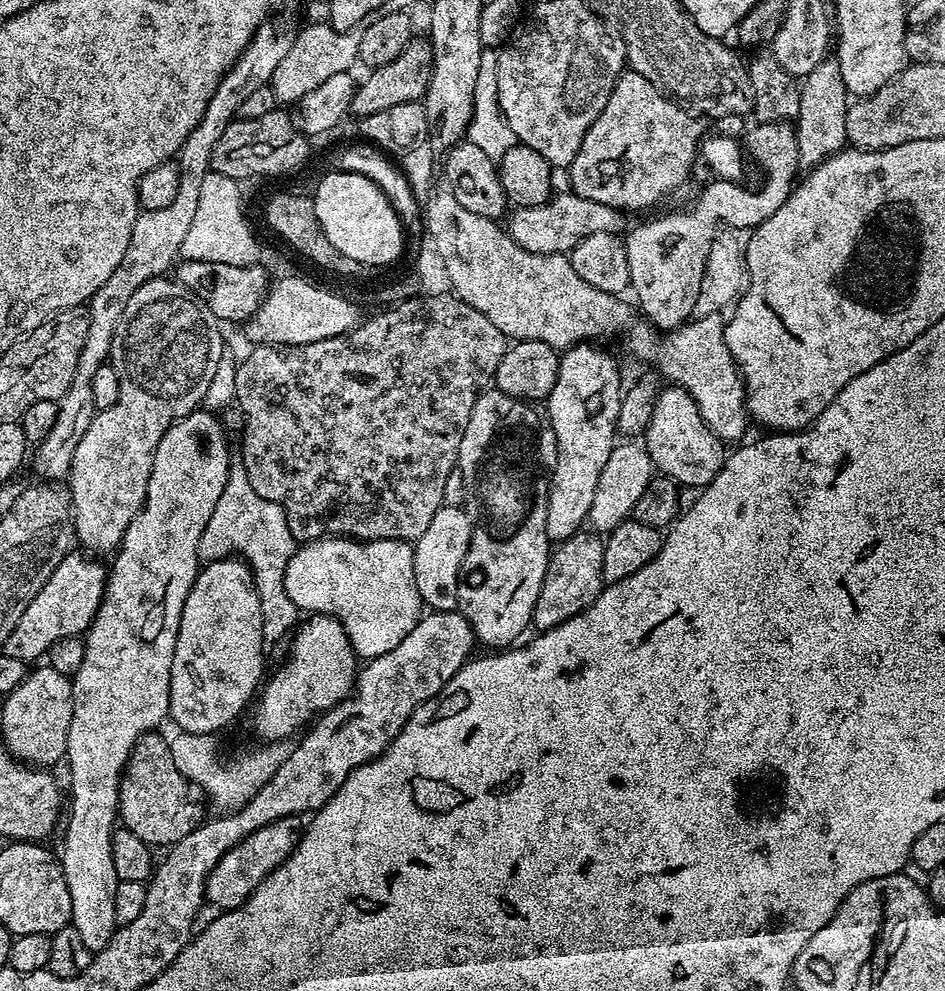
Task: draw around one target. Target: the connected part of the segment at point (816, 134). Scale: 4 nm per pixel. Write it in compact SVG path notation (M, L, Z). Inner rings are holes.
M835 58L818 62L818 66L814 66L814 70L810 70L810 74L803 77L799 87L801 102L798 116L794 120L798 138L798 162L801 169L811 170L836 152L843 152L848 144L846 114L850 97L846 82L842 82L840 66Z

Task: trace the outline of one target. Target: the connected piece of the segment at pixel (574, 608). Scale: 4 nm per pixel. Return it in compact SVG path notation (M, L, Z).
M589 530L575 532L570 538L559 541L551 549L546 566L546 578L542 582L542 590L538 594L538 602L534 602L534 614L532 615L531 627L545 632L570 618L574 618L582 610L586 610L600 596L601 588L605 587L604 571L602 562L604 561L604 540L596 537Z

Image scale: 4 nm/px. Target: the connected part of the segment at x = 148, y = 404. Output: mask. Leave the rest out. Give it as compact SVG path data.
M157 278L146 282L142 286L142 290L138 290L138 294L134 294L134 298L130 298L130 303L126 305L126 314L122 314L122 322L118 322L116 333L112 339L110 363L118 378L118 398L114 402L114 406L97 411L95 418L90 422L90 430L86 430L86 434L82 434L82 442L78 442L78 446L74 450L74 458L66 477L66 487L72 499L72 521L76 527L76 540L81 549L92 554L100 554L96 552L112 554L119 549L130 522L134 522L136 515L144 509L144 499L150 486L150 470L154 466L154 458L158 450L158 442L162 442L162 434L166 434L166 430L170 430L172 424L177 424L184 416L189 416L190 413L201 407L206 390L214 379L214 370L218 370L218 362L226 355L224 336L220 333L220 328L222 328L221 321L217 320L210 310L210 306L206 306L206 302L199 300L196 295L182 287L175 279Z

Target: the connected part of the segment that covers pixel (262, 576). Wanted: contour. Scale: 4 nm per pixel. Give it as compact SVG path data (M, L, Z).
M233 463L228 470L226 490L222 490L222 498L218 498L218 506L214 506L214 514L210 514L210 522L206 522L206 530L200 535L198 554L204 562L237 556L252 569L262 606L264 638L268 642L287 637L298 624L298 609L290 602L284 581L286 566L297 547L282 506L258 495L250 486L250 478L246 478L244 465Z

